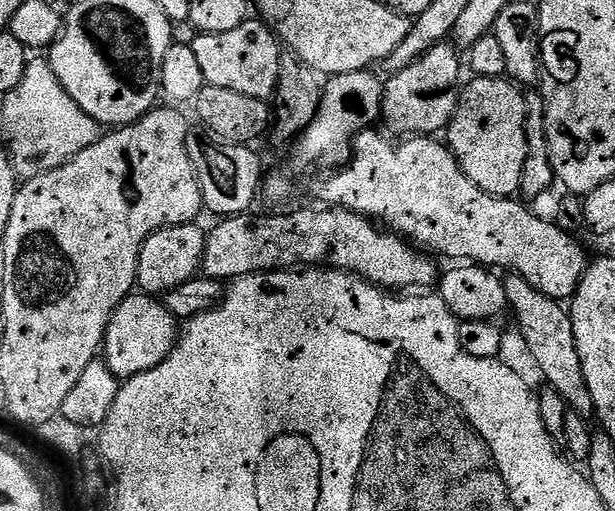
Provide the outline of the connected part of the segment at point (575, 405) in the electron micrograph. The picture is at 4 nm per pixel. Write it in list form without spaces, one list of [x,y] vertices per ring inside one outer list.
[[[505,275],[503,281],[508,308],[514,312],[518,331],[528,341],[533,355],[542,367],[545,383],[562,394],[571,411],[584,419],[591,419],[595,415],[595,408],[589,387],[586,385],[585,374],[582,373],[582,362],[578,356],[571,313],[563,303],[551,300],[540,291],[534,290],[518,275]]]

